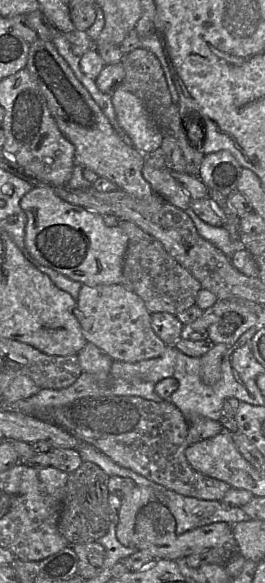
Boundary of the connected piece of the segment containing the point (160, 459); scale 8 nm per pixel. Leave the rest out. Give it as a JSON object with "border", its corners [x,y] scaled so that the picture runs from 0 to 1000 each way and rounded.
{"border":[[[442,678],[313,681],[185,703],[185,720],[162,722],[230,732],[302,760],[351,765],[449,799],[498,806],[551,822],[691,851],[834,859],[872,837],[860,828],[770,815],[721,801],[698,782],[698,772],[713,765],[702,753],[709,722],[683,705],[634,686],[589,690],[521,679]]]}

